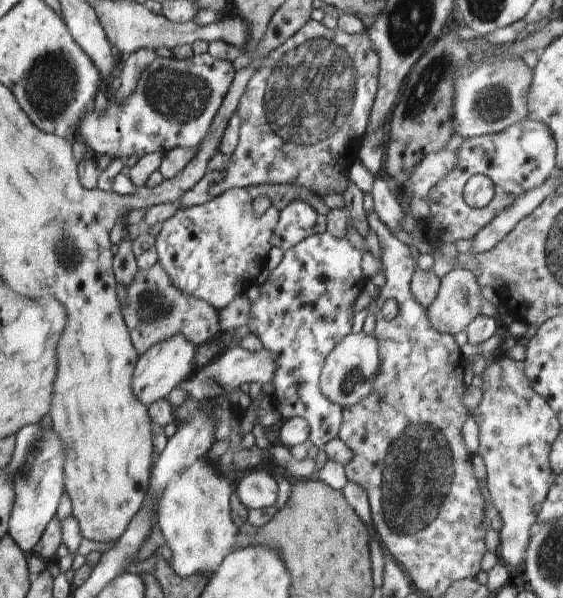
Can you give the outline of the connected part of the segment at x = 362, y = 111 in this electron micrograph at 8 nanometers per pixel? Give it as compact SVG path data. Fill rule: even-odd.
M337 28L336 35L334 35L334 43L344 48L356 70L355 94L353 95L350 113L342 127L334 135L312 145L295 144L285 142L268 125L266 108L264 107L266 80L272 73L274 65L278 63L278 59L282 59L282 55L288 49L298 47L298 32L296 32L292 37L286 39L282 45L273 49L266 57L263 57L260 67L248 80L236 111L241 119L238 145L230 155L226 169L222 171L208 170L206 175L192 189L184 193L180 199L172 203L156 204L154 207L148 208L143 217L144 223L152 228L156 223L163 223L163 221L172 217L179 209L205 204L212 198L218 197L221 193L232 188L242 189L250 187L250 185L260 185L260 183L268 183L270 185L290 180L292 184L307 187L321 198L328 192L343 194L348 185L350 185L347 171L351 163L358 161L359 149L362 145L363 137L367 133L369 117L378 87L379 55L374 51L366 30L360 34L350 35Z

